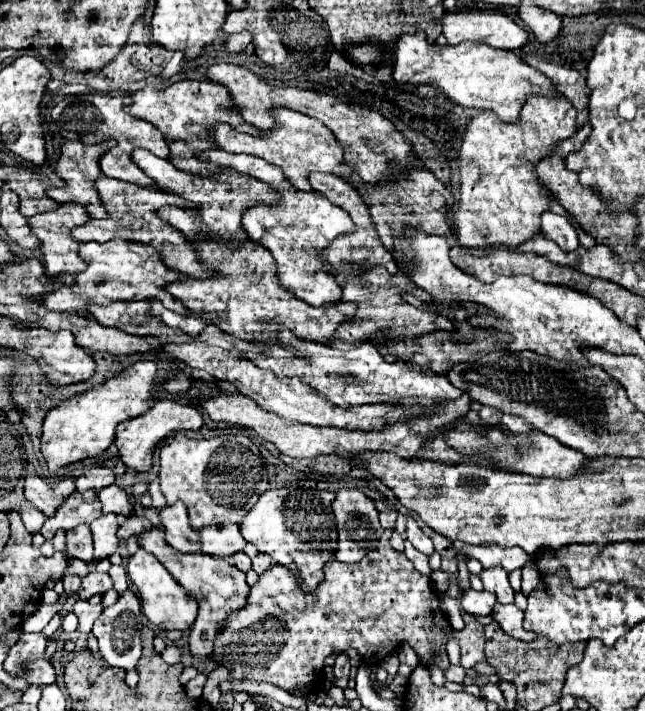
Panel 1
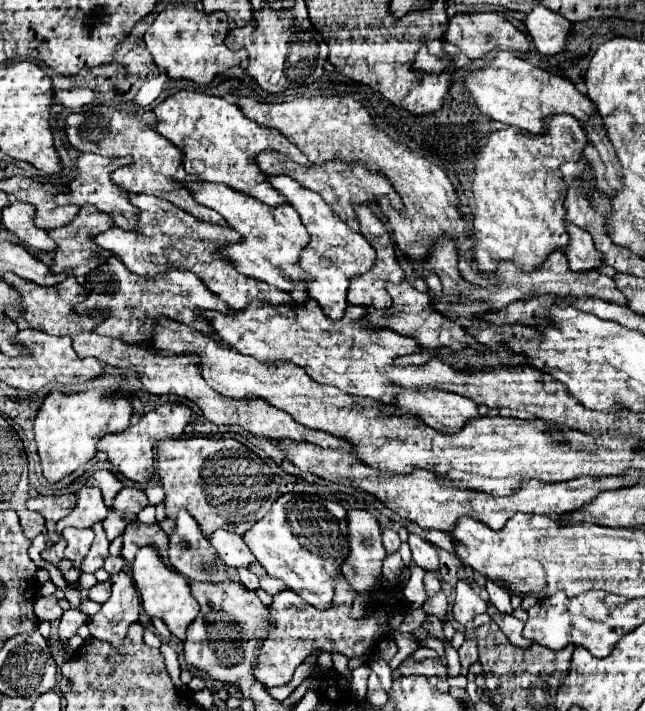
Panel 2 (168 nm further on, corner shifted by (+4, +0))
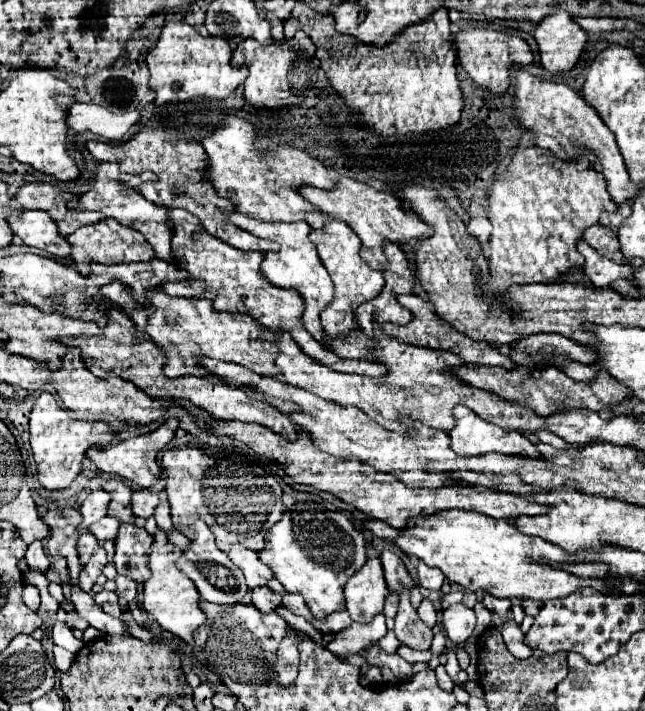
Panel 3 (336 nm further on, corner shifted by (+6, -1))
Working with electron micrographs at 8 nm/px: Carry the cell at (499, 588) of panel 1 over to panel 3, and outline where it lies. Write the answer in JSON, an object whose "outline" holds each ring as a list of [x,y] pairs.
{"outline":[[[485,593],[483,601],[481,601],[491,613],[499,615],[499,617],[511,617],[511,599],[497,599],[489,593]]]}

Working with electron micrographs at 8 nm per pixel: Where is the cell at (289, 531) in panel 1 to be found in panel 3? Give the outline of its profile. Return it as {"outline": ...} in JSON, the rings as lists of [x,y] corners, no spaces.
{"outline":[[[285,513],[265,535],[265,549],[259,559],[271,567],[275,579],[291,591],[299,593],[317,619],[325,619],[345,609],[343,587],[353,573],[367,561],[363,531],[357,531],[343,513]]]}

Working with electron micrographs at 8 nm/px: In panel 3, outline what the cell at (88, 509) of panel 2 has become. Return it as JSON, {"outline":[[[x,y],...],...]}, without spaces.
{"outline":[[[93,491],[93,493],[89,493],[87,499],[83,501],[83,505],[79,507],[79,511],[83,515],[79,531],[87,531],[95,521],[105,517],[109,501],[111,501],[111,495],[107,491]]]}

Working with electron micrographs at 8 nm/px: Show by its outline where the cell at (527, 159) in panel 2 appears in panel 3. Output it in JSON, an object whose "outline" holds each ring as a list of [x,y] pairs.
{"outline":[[[539,147],[515,149],[509,167],[487,189],[489,221],[493,225],[493,233],[489,239],[489,281],[483,289],[489,297],[503,297],[503,293],[513,283],[551,283],[567,271],[581,269],[585,265],[585,259],[577,253],[577,241],[583,239],[583,231],[587,227],[599,223],[601,211],[617,211],[617,205],[611,201],[611,195],[607,191],[605,177],[597,171],[591,171],[591,161],[591,155],[585,155],[579,161],[561,161],[551,151]]]}

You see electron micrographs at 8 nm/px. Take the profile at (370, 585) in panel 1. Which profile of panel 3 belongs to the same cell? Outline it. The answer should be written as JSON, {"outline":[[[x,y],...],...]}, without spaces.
{"outline":[[[291,629],[289,635],[281,641],[279,651],[277,651],[277,663],[275,663],[275,673],[277,673],[277,685],[287,687],[293,683],[297,677],[297,667],[299,667],[299,645],[301,637],[295,637],[295,631]]]}

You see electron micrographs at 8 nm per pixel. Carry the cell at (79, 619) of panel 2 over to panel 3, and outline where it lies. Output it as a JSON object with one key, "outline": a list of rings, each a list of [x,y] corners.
{"outline":[[[55,623],[51,629],[51,637],[53,637],[55,645],[59,645],[71,653],[77,653],[83,647],[83,641],[75,639],[75,635],[71,633],[71,629],[65,623]]]}

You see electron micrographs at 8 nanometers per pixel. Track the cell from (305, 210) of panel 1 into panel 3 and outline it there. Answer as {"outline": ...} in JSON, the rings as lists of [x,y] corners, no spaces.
{"outline":[[[325,215],[327,223],[321,231],[311,231],[311,241],[315,243],[319,257],[325,265],[325,269],[329,271],[333,283],[335,283],[335,299],[333,303],[321,313],[321,323],[323,329],[329,337],[333,339],[341,339],[345,335],[349,335],[349,331],[357,329],[359,323],[355,319],[355,309],[371,299],[375,299],[377,295],[381,295],[383,287],[385,287],[385,279],[379,271],[373,271],[361,257],[359,257],[359,237],[341,221],[337,219],[329,219],[329,215]]]}

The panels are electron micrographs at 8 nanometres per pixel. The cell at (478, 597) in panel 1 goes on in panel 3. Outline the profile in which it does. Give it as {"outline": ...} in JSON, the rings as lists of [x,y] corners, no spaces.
{"outline":[[[457,603],[451,605],[447,611],[443,611],[441,623],[449,641],[453,645],[463,645],[469,639],[471,631],[475,629],[475,613],[463,603]]]}

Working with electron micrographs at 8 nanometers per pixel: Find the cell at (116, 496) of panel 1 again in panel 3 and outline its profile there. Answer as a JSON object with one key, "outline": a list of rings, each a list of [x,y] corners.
{"outline":[[[135,491],[131,505],[133,505],[133,513],[137,517],[151,517],[155,513],[155,509],[159,507],[159,495],[157,493],[149,493],[149,491]]]}

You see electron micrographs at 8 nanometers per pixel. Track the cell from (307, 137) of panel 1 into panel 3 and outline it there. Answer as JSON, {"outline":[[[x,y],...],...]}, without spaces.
{"outline":[[[339,179],[333,191],[303,187],[301,195],[307,201],[311,201],[315,207],[319,207],[323,213],[327,213],[329,217],[347,223],[361,239],[361,257],[369,263],[371,269],[381,273],[389,267],[389,261],[383,253],[385,243],[405,245],[411,239],[423,239],[433,235],[433,229],[425,221],[421,221],[417,213],[411,213],[397,197],[393,197],[391,193],[377,191],[365,183],[357,183],[353,179]]]}

